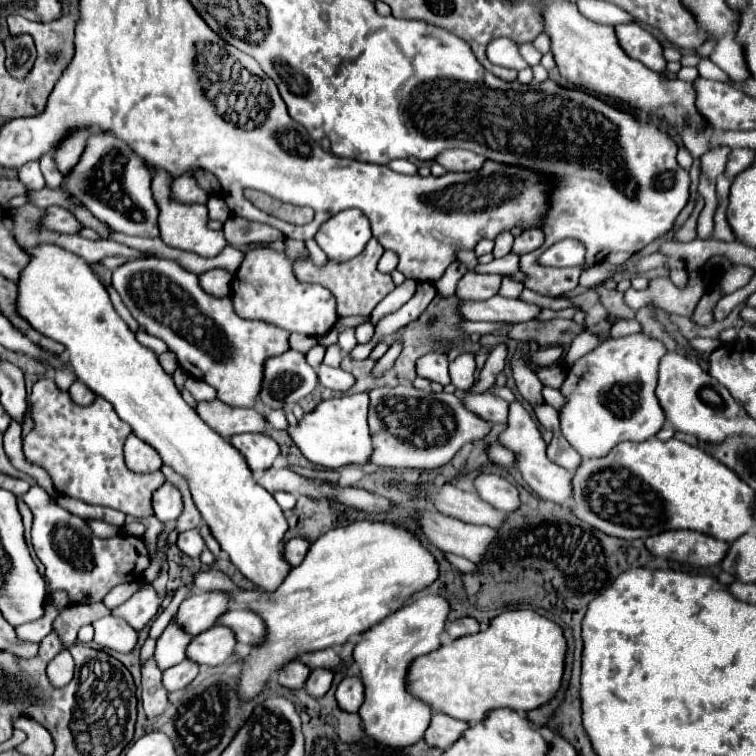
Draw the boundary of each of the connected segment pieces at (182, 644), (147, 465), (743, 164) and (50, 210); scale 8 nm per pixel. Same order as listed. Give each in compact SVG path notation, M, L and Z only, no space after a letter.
M171 619L169 625L165 627L165 631L161 633L161 637L157 639L157 649L155 649L157 665L165 671L165 669L181 663L185 659L185 649L191 639L193 637L189 633L185 633L181 629L181 625L177 625L175 619Z
M131 433L125 441L125 461L127 467L135 473L153 473L163 465L159 453L149 443L141 441L135 433Z
M733 149L731 155L729 155L729 163L727 163L727 175L729 177L735 177L739 175L743 169L747 169L751 163L755 161L755 151L753 149Z
M47 207L45 223L49 229L55 229L59 233L77 233L81 229L81 223L63 207Z

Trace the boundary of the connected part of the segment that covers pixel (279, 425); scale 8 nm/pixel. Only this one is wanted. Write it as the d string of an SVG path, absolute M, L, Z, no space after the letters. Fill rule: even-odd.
M277 409L277 411L267 411L265 413L265 421L267 421L267 425L271 425L273 429L285 429L289 423L287 423L287 419L285 419L285 413L281 411L281 409Z

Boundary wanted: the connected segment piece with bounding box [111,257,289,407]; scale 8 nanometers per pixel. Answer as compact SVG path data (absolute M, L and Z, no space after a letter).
M145 257L145 259L127 261L113 271L111 283L121 295L125 307L135 317L135 321L141 327L145 327L149 335L163 339L169 345L169 351L177 355L179 365L191 377L207 381L211 387L215 387L217 397L231 407L255 407L255 401L261 391L261 381L263 381L263 363L267 357L285 353L289 349L289 343L287 343L289 333L263 321L241 319L233 311L233 303L229 297L213 297L205 293L195 273L183 269L181 265L169 259Z

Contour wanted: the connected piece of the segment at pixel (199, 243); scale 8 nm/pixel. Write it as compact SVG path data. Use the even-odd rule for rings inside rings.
M157 167L155 175L153 175L151 191L153 191L155 203L159 207L159 233L161 233L161 241L165 241L165 245L169 245L169 247L177 247L177 249L183 249L183 251L199 253L201 257L215 257L215 255L219 255L221 249L227 243L225 243L225 237L223 237L221 231L213 231L213 229L207 227L207 223L209 223L207 205L175 201L171 197L171 183L173 183L173 175L167 173L165 169Z

